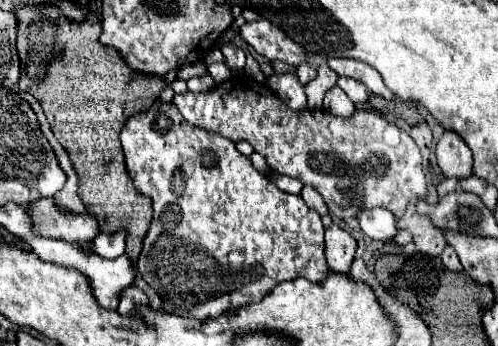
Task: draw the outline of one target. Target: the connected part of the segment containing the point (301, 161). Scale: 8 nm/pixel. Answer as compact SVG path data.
M231 77L205 93L189 91L185 95L175 95L173 103L189 123L205 131L219 133L235 143L249 141L251 147L267 159L267 165L275 173L295 177L305 185L315 187L325 199L331 217L339 221L357 219L363 211L369 211L373 207L385 207L401 217L409 201L425 199L429 195L419 147L403 129L389 123L377 111L355 111L351 117L335 117L325 109L307 107L301 111L293 111L267 85L257 83L251 77Z

